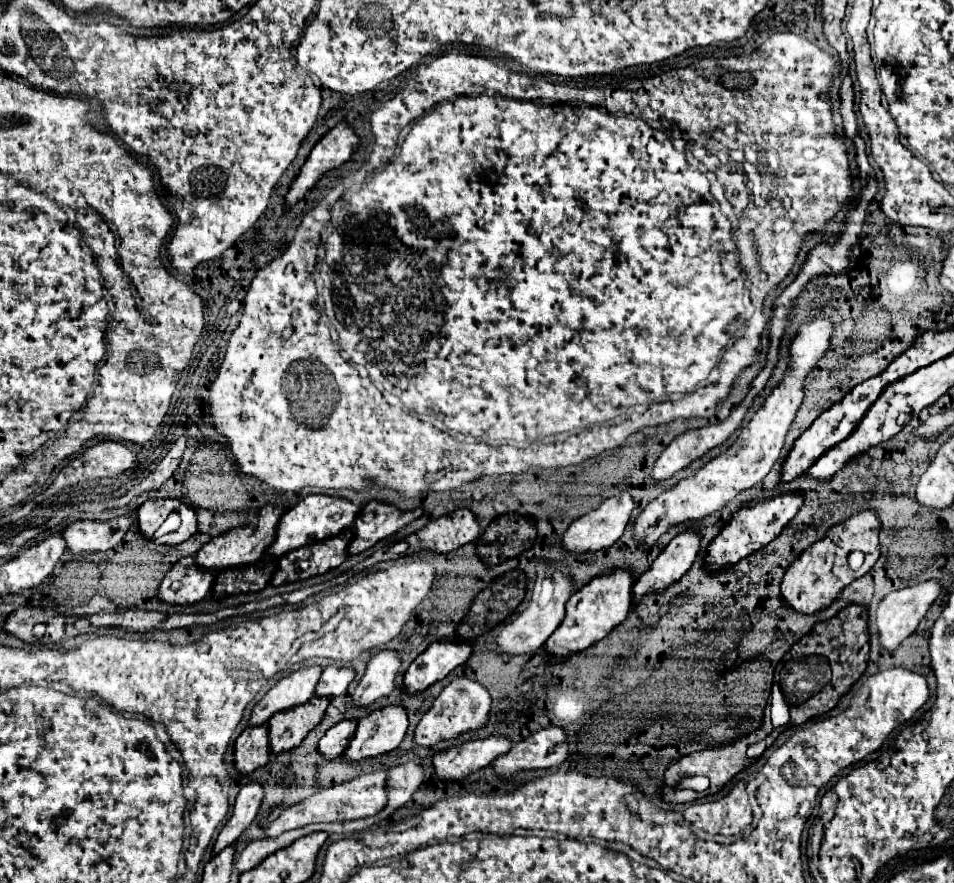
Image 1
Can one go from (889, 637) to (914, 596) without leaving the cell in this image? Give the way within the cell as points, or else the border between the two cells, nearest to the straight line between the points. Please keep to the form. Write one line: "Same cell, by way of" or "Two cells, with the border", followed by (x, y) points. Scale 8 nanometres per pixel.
Same cell, by way of (898, 617)

